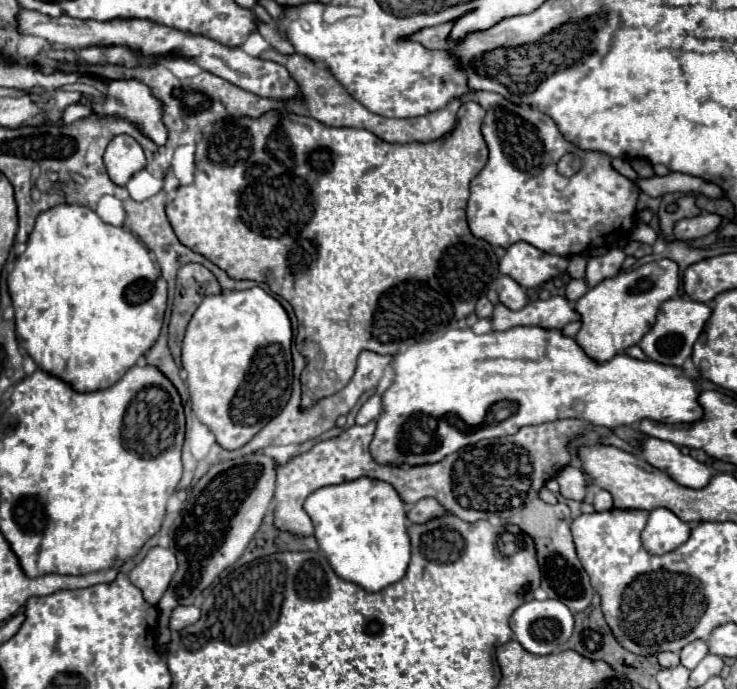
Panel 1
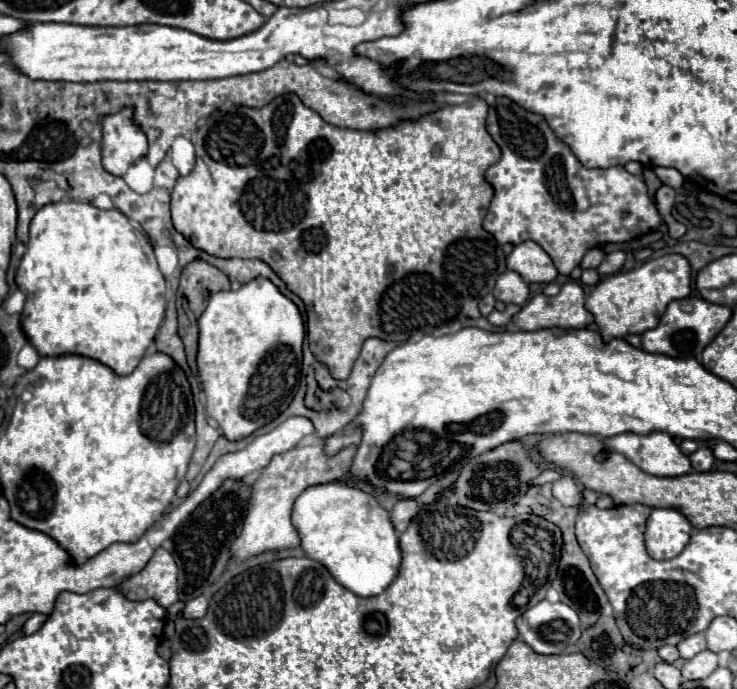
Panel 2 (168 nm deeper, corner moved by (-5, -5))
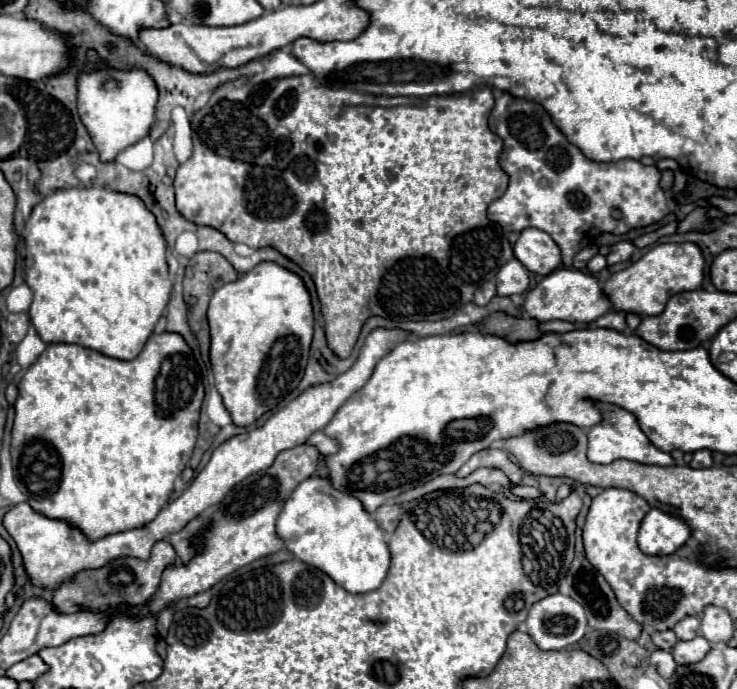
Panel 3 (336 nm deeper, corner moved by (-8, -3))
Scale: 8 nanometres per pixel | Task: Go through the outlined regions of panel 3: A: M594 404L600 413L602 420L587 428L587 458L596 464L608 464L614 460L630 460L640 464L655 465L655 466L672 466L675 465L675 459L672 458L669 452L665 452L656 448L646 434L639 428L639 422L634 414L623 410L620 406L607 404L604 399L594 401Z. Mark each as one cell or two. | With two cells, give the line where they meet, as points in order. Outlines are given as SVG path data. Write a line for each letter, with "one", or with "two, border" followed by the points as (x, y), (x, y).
A: one

